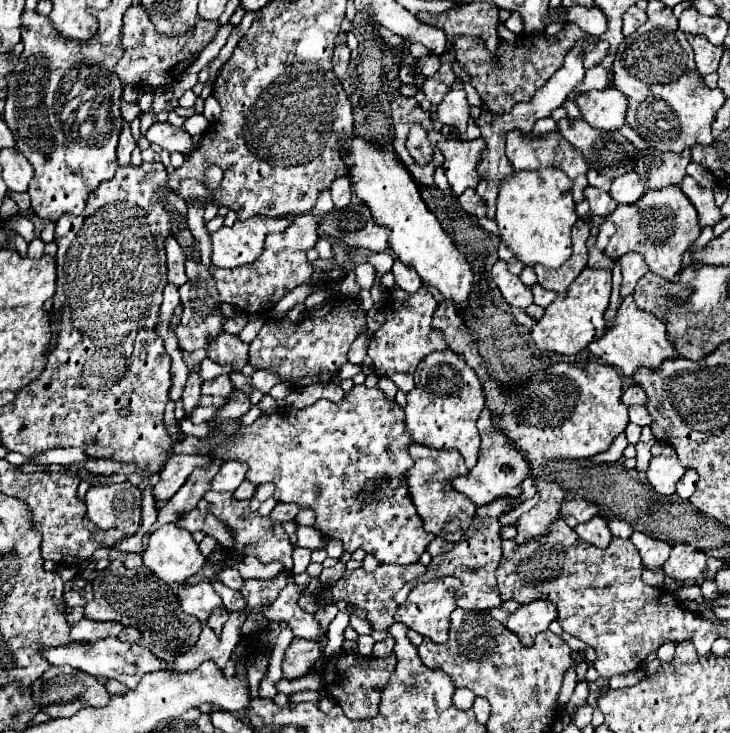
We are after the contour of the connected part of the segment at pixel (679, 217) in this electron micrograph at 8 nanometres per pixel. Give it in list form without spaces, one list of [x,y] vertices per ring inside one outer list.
[[[664,187],[658,191],[646,191],[646,195],[634,203],[634,205],[618,205],[616,211],[606,217],[608,221],[616,223],[616,233],[612,235],[606,255],[612,259],[618,259],[626,253],[640,253],[644,255],[648,267],[652,273],[672,281],[674,275],[680,269],[682,255],[692,247],[692,243],[700,235],[698,215],[694,211],[694,205],[686,195],[680,191],[680,187]]]

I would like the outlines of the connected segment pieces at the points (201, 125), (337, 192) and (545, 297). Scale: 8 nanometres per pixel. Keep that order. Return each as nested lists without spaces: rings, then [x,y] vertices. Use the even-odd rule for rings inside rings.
[[[196,113],[196,115],[192,115],[190,119],[184,121],[182,129],[184,129],[188,135],[194,137],[194,135],[202,135],[202,133],[208,129],[208,125],[210,125],[208,119],[206,119],[204,115],[198,115],[198,113]]]
[[[338,177],[334,179],[332,187],[330,187],[330,193],[332,193],[332,199],[334,199],[334,207],[336,209],[342,209],[350,203],[352,199],[352,185],[350,185],[350,179],[348,177]]]
[[[534,285],[532,287],[532,295],[534,295],[534,303],[540,305],[540,307],[548,307],[556,299],[556,293],[554,291],[546,291],[540,285]]]

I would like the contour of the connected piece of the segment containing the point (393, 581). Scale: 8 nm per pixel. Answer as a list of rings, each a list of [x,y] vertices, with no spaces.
[[[414,563],[414,567],[398,567],[398,565],[380,565],[374,573],[366,573],[364,569],[354,569],[354,571],[346,571],[332,587],[330,587],[330,597],[336,601],[344,599],[348,603],[356,603],[356,607],[360,607],[372,629],[376,631],[386,631],[392,623],[394,623],[394,613],[398,611],[398,603],[392,601],[392,597],[408,583],[418,579],[420,575],[426,573],[426,567],[420,563]]]

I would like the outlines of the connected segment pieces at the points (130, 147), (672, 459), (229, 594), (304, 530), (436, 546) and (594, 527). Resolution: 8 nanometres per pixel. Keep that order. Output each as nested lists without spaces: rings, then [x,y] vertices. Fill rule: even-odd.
[[[124,123],[124,129],[122,129],[120,141],[118,141],[118,167],[130,165],[130,157],[132,157],[134,149],[136,149],[136,141],[130,133],[130,125]]]
[[[666,445],[662,455],[652,457],[648,469],[648,481],[660,495],[672,495],[676,491],[676,483],[682,479],[682,463],[674,451],[674,447]]]
[[[212,577],[212,585],[214,585],[214,589],[218,591],[218,595],[222,597],[224,607],[226,607],[228,611],[242,611],[242,609],[246,609],[246,599],[242,599],[240,591],[232,591],[232,589],[224,587],[222,583],[216,581],[216,577]]]
[[[298,525],[298,547],[316,551],[316,549],[326,549],[326,545],[328,545],[328,539],[324,539],[318,531],[314,531],[312,527]]]
[[[436,537],[436,539],[428,545],[428,553],[430,553],[432,557],[436,557],[436,555],[440,555],[440,553],[448,553],[452,547],[454,547],[452,543],[448,543],[448,541]]]
[[[594,517],[590,523],[580,523],[574,527],[574,531],[580,535],[580,539],[588,541],[598,549],[606,549],[612,539],[610,529],[606,527],[606,521],[602,517]]]

